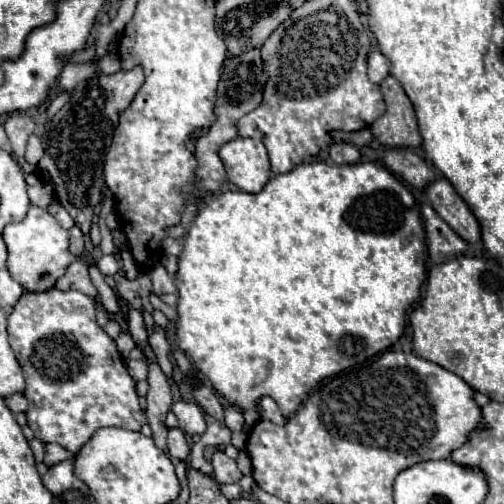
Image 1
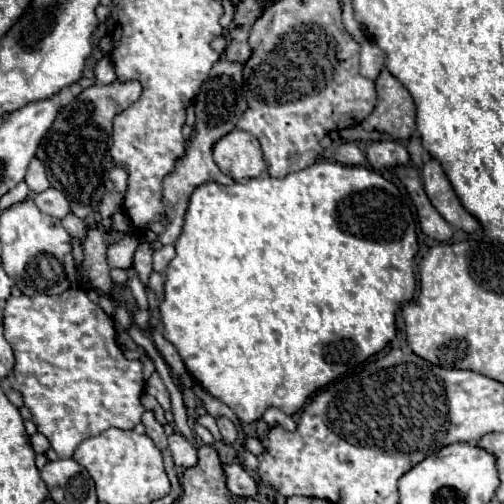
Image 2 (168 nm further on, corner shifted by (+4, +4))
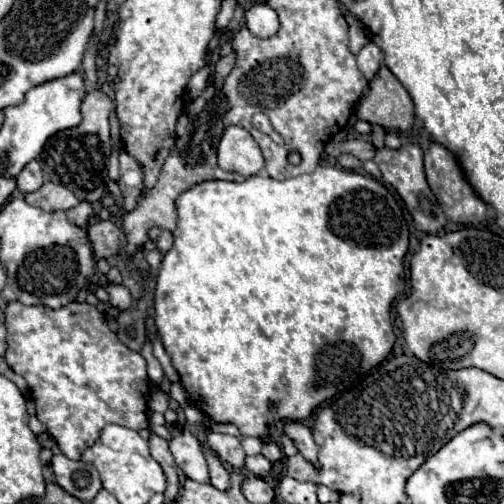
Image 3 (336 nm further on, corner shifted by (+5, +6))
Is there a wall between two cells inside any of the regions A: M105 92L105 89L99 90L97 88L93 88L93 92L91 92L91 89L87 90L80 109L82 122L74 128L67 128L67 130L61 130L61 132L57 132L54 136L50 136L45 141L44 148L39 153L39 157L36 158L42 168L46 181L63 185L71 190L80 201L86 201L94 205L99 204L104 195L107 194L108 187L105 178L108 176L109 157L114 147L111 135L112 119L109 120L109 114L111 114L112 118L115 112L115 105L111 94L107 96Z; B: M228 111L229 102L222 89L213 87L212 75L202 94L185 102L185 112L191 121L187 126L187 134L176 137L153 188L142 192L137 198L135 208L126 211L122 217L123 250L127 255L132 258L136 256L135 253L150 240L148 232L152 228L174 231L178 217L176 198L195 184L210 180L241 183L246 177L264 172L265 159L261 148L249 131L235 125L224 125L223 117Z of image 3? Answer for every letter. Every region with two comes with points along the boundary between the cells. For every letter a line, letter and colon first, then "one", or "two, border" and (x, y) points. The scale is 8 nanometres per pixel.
A: one
B: two, border (225, 126), (217, 142), (217, 164), (227, 171), (233, 171), (245, 177)

